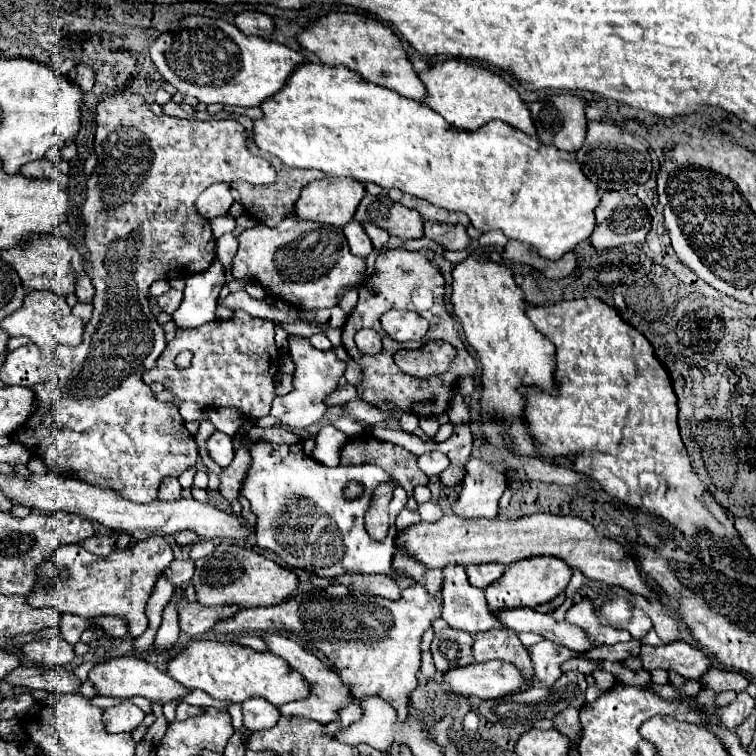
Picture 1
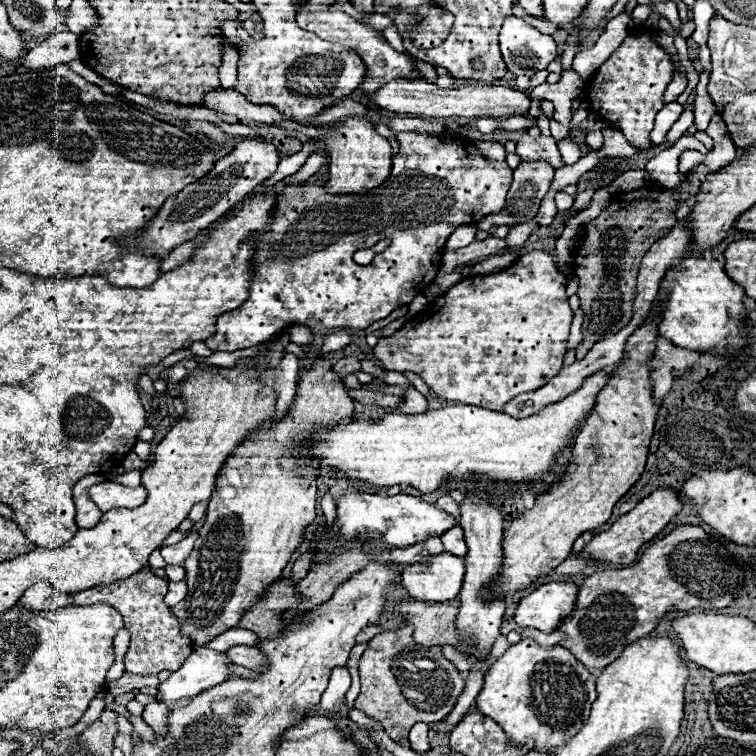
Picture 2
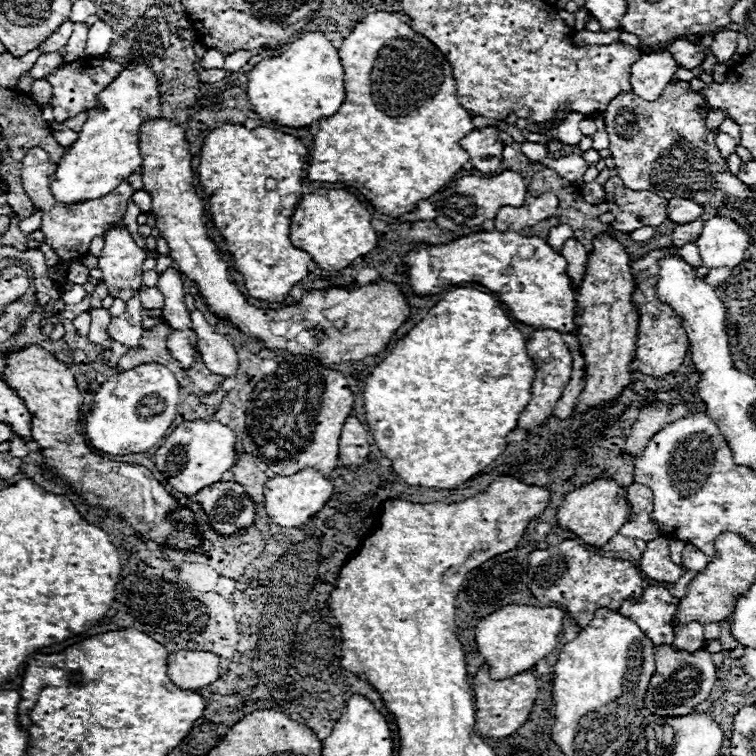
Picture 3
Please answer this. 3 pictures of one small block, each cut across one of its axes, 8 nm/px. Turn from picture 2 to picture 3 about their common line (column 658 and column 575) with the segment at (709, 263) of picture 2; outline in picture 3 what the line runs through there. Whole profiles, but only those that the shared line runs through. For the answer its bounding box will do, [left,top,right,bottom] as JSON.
[404,232,578,334]

